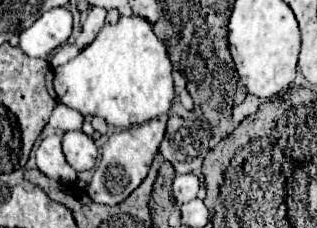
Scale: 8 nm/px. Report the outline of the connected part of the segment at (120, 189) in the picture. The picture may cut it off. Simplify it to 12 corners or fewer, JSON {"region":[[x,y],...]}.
{"region":[[164,119],[108,135],[86,189],[122,203],[148,175]]}

